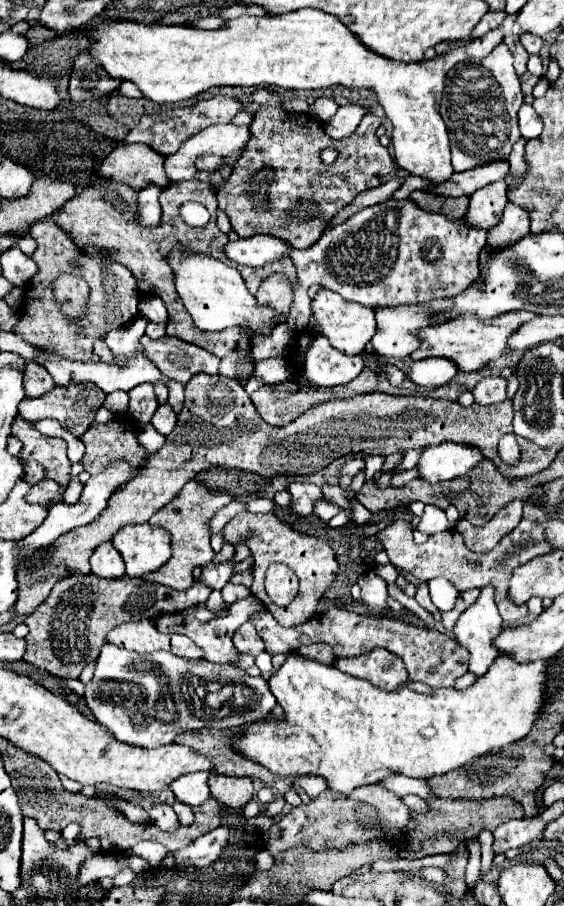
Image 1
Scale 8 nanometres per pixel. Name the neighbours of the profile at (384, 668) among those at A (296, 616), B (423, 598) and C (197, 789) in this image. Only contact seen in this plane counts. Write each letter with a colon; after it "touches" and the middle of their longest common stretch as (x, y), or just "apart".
A: apart
B: apart
C: apart

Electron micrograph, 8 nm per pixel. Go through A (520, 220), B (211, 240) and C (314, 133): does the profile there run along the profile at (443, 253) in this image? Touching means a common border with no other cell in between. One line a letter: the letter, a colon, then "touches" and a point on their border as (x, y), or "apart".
A: touches (485, 238)
B: touches (225, 254)
C: touches (284, 240)

